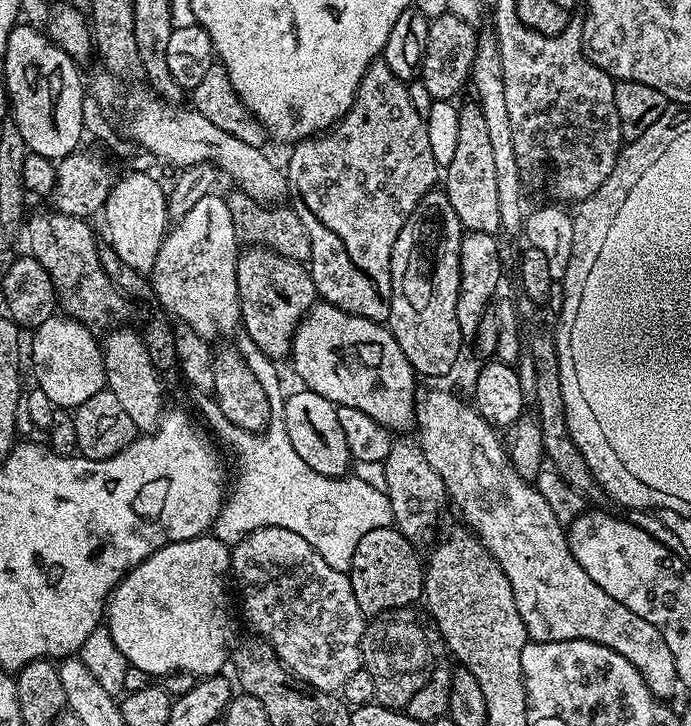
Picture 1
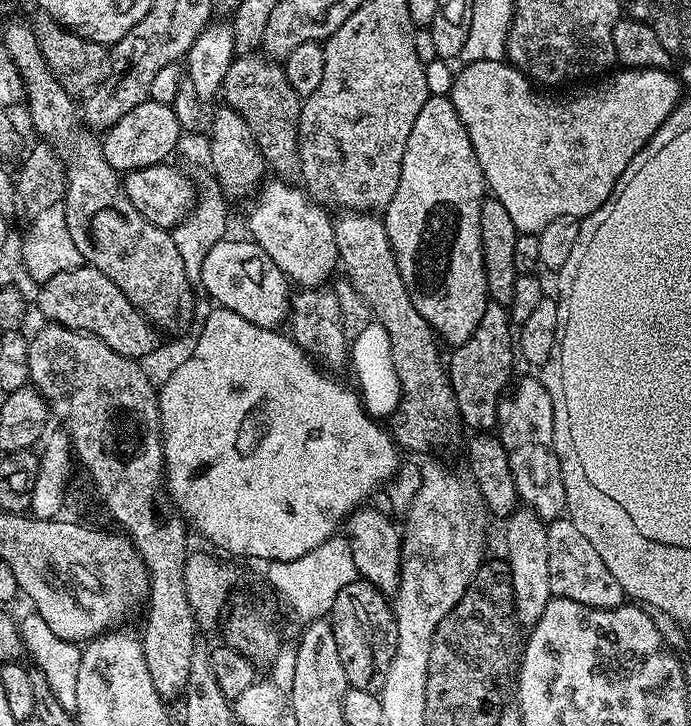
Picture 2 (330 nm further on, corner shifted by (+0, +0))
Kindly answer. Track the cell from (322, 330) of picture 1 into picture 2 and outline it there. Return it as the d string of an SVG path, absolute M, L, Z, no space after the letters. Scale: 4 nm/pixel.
M225 238L210 246L198 280L204 283L205 290L209 292L207 295L219 307L234 310L234 314L242 314L242 318L258 326L279 329L280 323L289 319L290 281L270 258L270 254L266 254L266 250L262 250L262 246L258 246L251 238Z

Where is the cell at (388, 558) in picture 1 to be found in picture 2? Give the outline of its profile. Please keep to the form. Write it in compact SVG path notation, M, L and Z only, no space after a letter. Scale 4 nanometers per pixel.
M357 578L338 591L338 596L333 600L330 623L334 630L334 642L338 642L338 658L342 658L342 670L346 670L348 686L379 693L380 688L386 682L386 670L394 658L398 642L396 614L389 597L379 592L370 582Z

